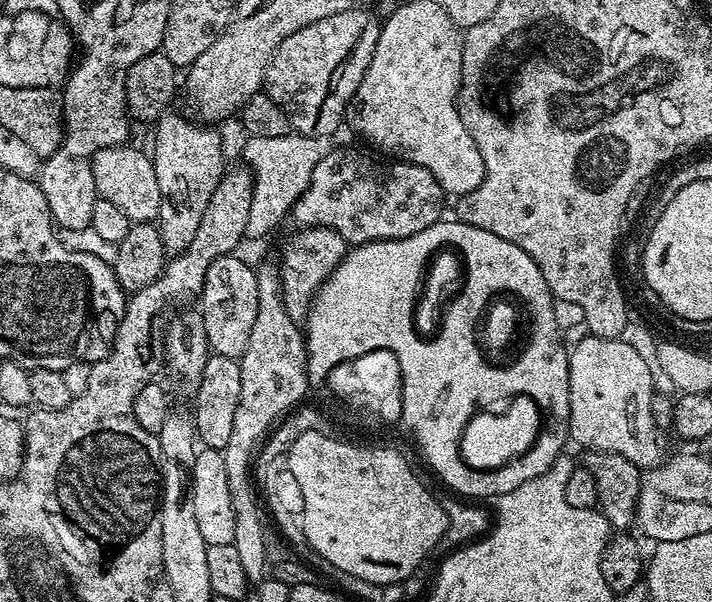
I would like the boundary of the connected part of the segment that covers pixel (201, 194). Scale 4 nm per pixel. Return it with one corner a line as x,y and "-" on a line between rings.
169,110
154,124
156,145
152,165
158,177
158,194
162,194
158,227
168,254
185,252
190,246
194,234
198,234
202,214
206,214
206,206
210,206
210,198
214,198
214,190
218,190
218,182
226,171
223,138
212,129
215,127
192,120

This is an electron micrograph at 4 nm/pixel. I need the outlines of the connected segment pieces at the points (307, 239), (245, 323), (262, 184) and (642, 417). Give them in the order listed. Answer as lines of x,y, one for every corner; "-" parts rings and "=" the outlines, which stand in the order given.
300,228
289,238
284,248
284,264
280,268
280,285
284,291
284,305
292,320
300,322
307,317
324,279
339,266
349,247
342,234
329,228
=
233,254
218,258
206,270
204,289
198,294
198,311
204,317
209,349
217,356
238,358
250,342
250,330
254,330
254,318
258,318
258,282
256,268
=
292,132
280,138
249,137
244,148
244,161
253,175
250,217
245,235
249,238
260,238
270,233
283,217
291,213
297,199
308,189
310,174
318,162
332,149
331,139
327,136
302,136
=
591,334
585,337
585,340
571,345
568,354
569,437
577,440
584,450
622,454
622,458
630,458
630,462
635,464
655,465
661,459
661,433
651,413
654,389
650,366
642,354
622,338
598,338

